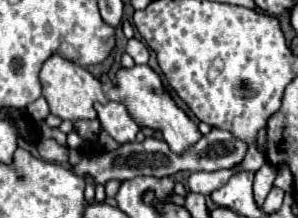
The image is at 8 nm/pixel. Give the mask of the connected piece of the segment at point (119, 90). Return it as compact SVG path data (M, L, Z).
M150 66L120 68L116 72L116 84L106 92L106 96L108 100L116 100L124 104L128 108L128 114L140 128L152 128L152 130L162 132L162 140L170 146L174 154L184 154L190 146L194 146L202 138L198 124L192 122L192 118L174 102L160 74L152 70Z

